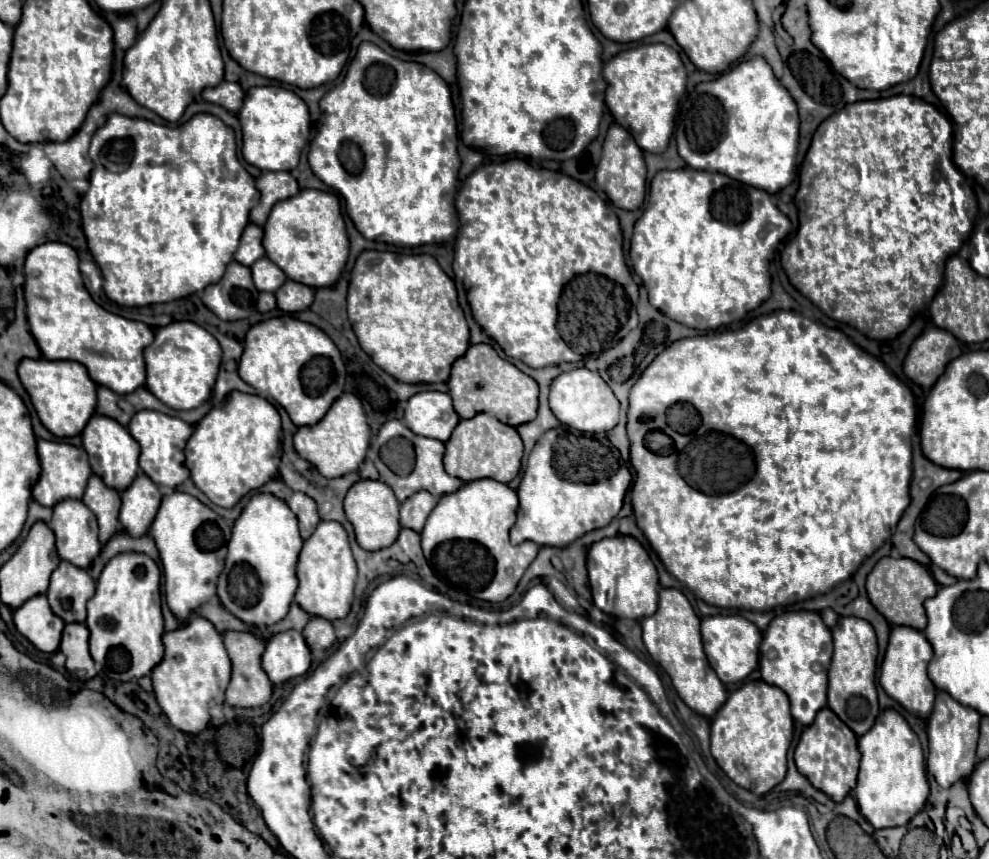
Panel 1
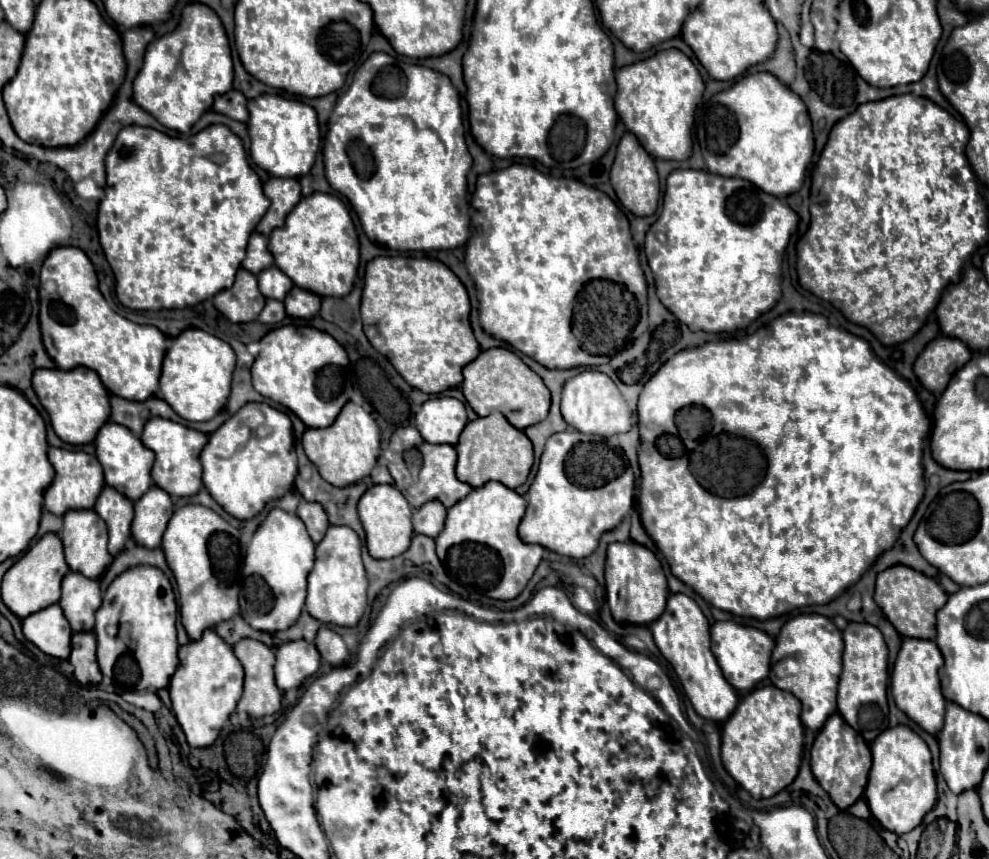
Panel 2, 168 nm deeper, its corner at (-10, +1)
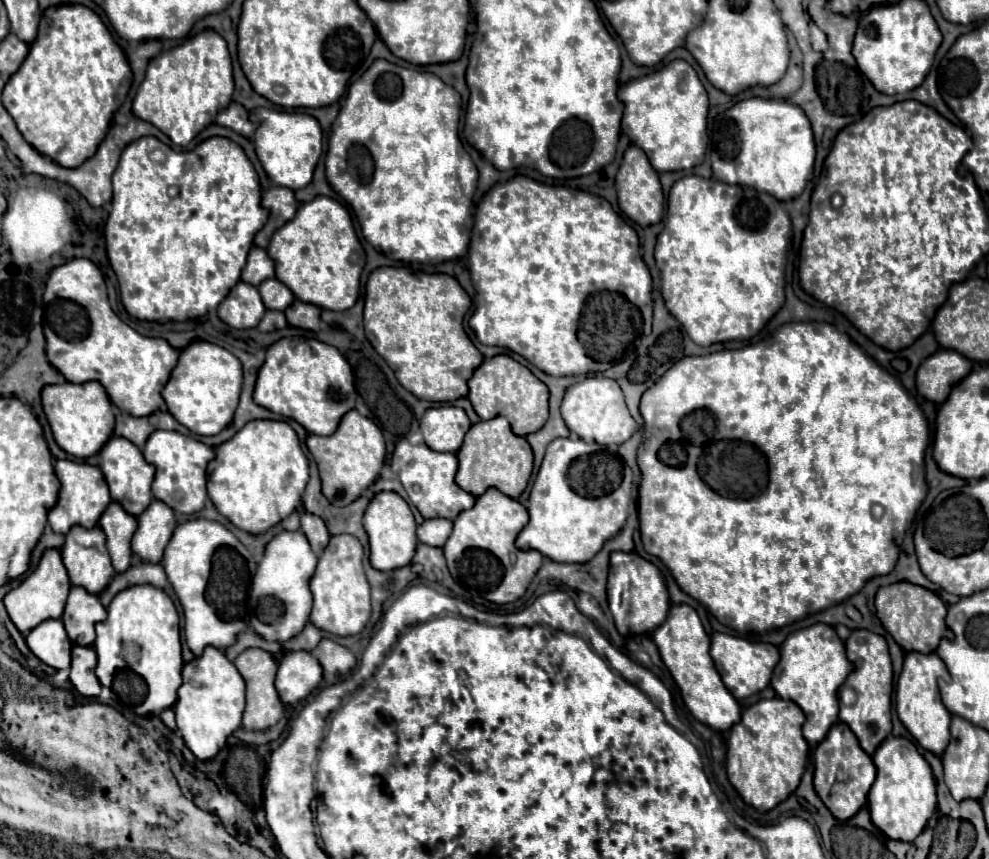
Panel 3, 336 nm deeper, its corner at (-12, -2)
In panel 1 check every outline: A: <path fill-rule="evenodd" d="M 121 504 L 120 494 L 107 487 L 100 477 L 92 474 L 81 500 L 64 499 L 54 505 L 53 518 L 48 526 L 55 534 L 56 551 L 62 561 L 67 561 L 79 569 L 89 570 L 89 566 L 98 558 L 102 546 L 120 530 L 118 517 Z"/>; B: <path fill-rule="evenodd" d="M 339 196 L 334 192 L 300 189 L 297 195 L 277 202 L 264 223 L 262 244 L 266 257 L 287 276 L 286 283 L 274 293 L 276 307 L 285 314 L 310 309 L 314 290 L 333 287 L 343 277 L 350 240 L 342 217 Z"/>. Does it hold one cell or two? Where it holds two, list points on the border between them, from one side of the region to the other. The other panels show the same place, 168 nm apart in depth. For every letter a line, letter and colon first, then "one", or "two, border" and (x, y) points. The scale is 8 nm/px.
A: two, border (82, 500), (97, 521), (97, 538), (102, 545)
B: two, border (287, 280), (295, 280), (314, 289)

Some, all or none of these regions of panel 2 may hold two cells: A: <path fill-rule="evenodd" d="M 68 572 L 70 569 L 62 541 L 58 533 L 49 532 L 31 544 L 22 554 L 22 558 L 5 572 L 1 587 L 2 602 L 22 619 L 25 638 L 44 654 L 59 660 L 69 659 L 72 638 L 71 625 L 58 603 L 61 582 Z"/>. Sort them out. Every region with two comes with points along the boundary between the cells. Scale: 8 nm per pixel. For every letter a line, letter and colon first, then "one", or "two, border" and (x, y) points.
A: two, border (57, 603), (46, 605), (22, 619)

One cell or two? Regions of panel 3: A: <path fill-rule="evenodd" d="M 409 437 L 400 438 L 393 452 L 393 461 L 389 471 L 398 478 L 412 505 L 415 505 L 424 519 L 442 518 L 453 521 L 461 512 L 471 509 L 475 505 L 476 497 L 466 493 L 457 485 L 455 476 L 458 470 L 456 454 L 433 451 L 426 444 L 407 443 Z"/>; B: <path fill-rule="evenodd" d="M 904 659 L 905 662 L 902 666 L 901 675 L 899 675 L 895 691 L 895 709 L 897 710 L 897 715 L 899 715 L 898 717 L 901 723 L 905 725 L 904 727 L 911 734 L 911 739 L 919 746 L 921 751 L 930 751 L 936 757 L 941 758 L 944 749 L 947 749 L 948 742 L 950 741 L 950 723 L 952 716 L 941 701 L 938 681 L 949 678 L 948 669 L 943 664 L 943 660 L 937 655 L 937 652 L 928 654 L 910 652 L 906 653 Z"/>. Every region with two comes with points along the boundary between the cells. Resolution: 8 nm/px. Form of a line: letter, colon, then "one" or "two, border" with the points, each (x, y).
A: one
B: one

